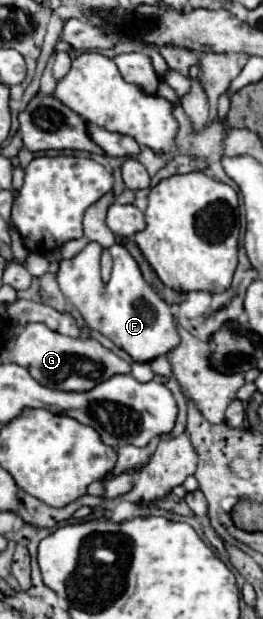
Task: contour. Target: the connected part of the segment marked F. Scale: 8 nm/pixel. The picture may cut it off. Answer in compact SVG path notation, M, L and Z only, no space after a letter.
M89 243L75 259L61 261L57 275L63 295L75 305L93 331L109 337L119 349L127 351L133 361L145 363L173 351L179 345L179 333L175 329L171 307L145 283L137 261L117 243L111 247L113 273L109 285L105 285L99 265L101 253L103 247L99 243Z

